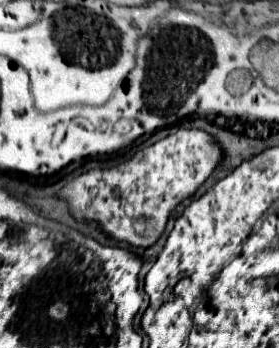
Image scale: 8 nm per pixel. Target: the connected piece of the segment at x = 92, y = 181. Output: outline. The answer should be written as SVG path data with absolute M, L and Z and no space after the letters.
M179 129L175 135L141 149L123 165L83 173L71 181L59 197L69 203L71 213L77 219L97 221L107 235L145 249L159 239L171 211L197 191L197 187L213 173L217 163L221 163L221 157L223 149L205 131Z

